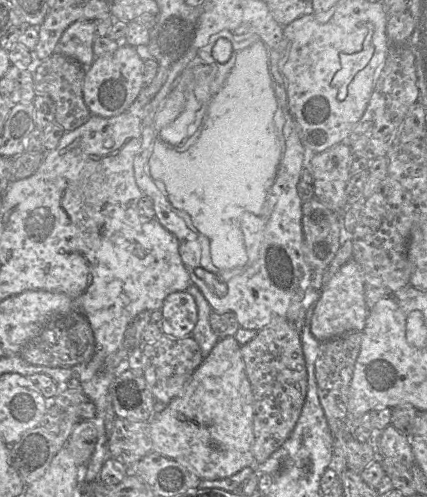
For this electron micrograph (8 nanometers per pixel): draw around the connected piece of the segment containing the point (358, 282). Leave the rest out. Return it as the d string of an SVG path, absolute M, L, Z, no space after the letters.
M352 258L325 285L312 317L311 330L319 342L325 342L350 331L362 332L368 316L363 274Z

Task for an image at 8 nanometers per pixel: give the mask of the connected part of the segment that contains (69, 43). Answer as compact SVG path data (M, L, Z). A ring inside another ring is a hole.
M76 21L64 31L57 51L76 60L86 70L96 58L93 50L94 37L94 21Z

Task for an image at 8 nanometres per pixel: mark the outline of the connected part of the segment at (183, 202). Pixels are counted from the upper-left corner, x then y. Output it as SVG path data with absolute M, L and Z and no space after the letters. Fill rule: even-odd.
M257 40L237 53L224 85L209 104L200 135L198 128L178 147L157 136L151 148L149 175L167 200L167 208L163 210L162 204L156 206L155 198L150 197L154 200L155 218L179 243L190 242L182 227L186 225L207 240L210 262L228 279L229 289L237 290L241 281L251 283L255 276L273 278L273 270L265 270L274 268L274 264L265 264L271 263L270 257L259 257L257 263L248 261L242 215L245 212L261 215L268 204L267 196L282 158L281 140L274 123L277 108L269 54L264 43ZM256 268L262 276L256 274Z

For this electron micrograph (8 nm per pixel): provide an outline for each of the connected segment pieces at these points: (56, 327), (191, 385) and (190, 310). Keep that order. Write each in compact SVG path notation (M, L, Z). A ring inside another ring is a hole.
M71 311L51 320L20 352L29 364L53 368L71 368L87 364L95 353L95 338L86 316L81 311Z
M228 336L220 339L212 352L204 358L201 365L193 373L189 381L184 386L179 395L174 398L168 406L160 414L156 414L150 420L150 435L152 439L152 450L156 451L168 458L174 459L183 466L187 467L190 471L196 474L200 479L207 481L215 481L219 479L230 478L240 472L246 467L253 469L257 466L257 461L254 457L254 395L252 392L251 384L248 379L245 363L241 353L241 345L238 343L235 336Z
M188 291L168 295L161 310L163 334L176 339L192 336L198 321L198 308Z

